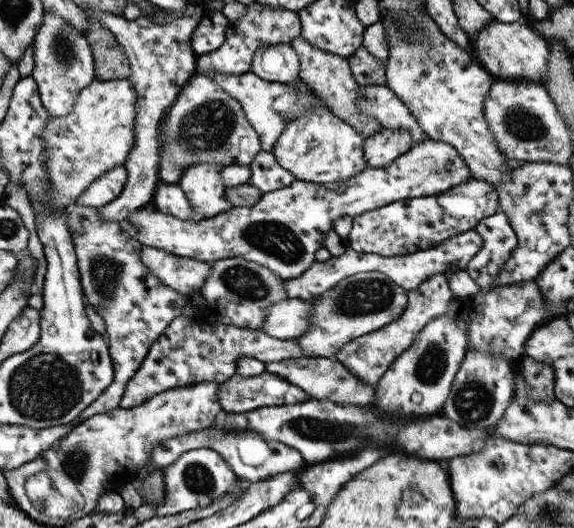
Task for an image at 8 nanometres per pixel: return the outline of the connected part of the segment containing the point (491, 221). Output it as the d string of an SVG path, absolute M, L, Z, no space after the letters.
M500 211L479 220L474 229L483 238L483 244L469 261L466 271L483 292L493 284L518 240L508 216Z

